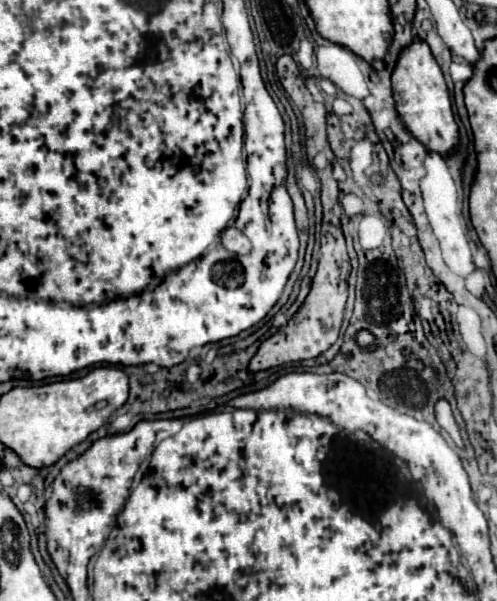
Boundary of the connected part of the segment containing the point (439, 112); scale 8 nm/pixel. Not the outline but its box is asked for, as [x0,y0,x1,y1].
[392,38,458,156]

